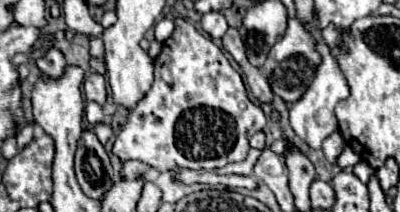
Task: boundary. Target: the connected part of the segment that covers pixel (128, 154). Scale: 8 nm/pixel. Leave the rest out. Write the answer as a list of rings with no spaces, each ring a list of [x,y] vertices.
[[[175,18],[175,30],[163,42],[163,50],[155,58],[153,90],[149,90],[149,94],[127,116],[127,124],[113,144],[113,154],[121,160],[141,160],[157,170],[215,170],[245,160],[251,136],[263,130],[263,126],[263,110],[249,100],[241,76],[233,70],[221,48],[199,34],[187,20]]]

